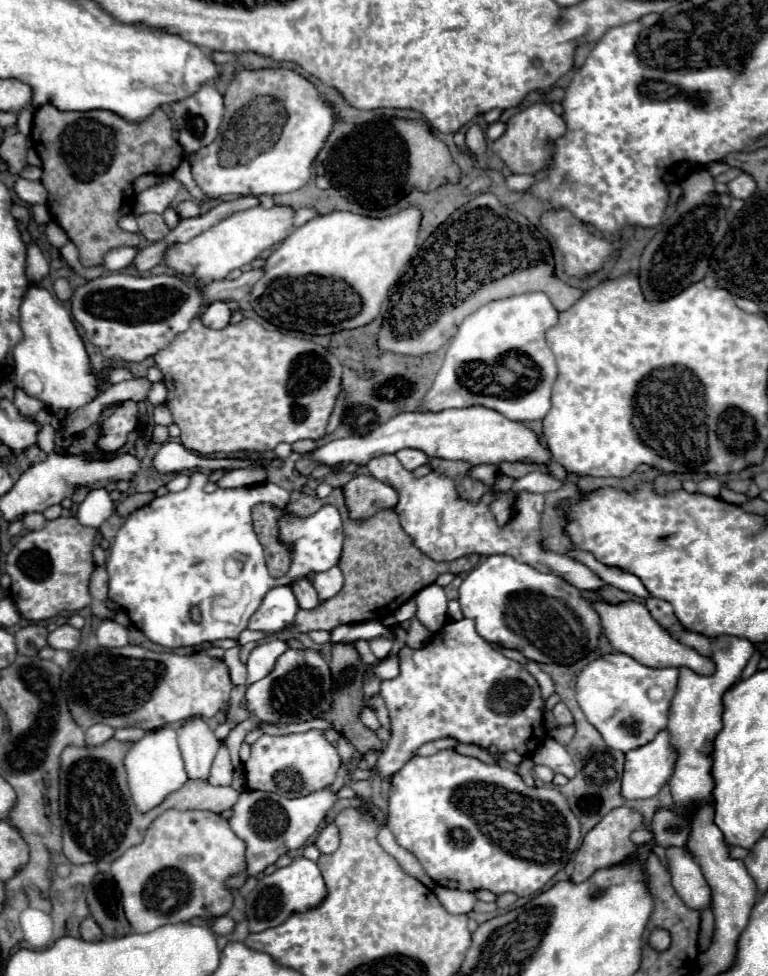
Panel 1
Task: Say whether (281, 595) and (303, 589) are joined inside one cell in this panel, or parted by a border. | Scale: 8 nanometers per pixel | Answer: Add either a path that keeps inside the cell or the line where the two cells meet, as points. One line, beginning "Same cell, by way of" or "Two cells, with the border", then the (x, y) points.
Two cells, with the border (290, 585), (290, 588), (292, 589), (292, 592), (294, 593), (296, 600), (298, 601), (299, 609)

